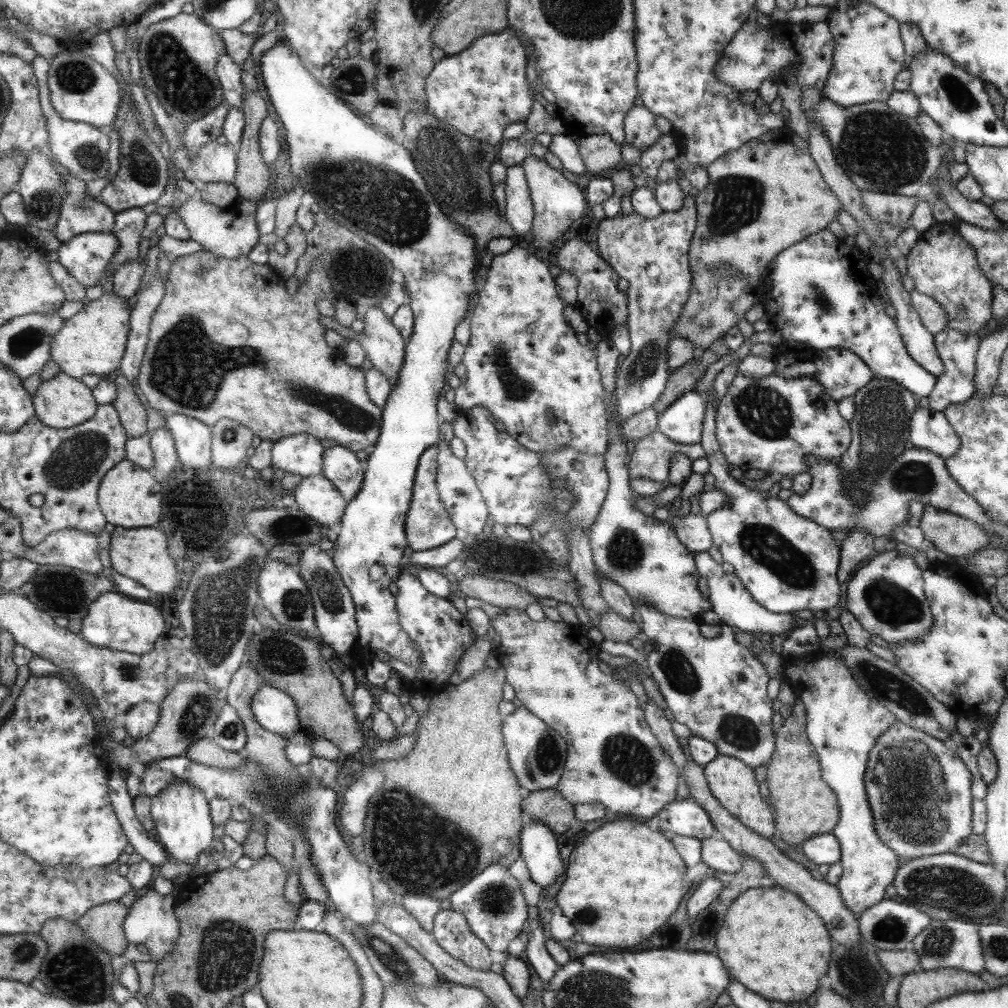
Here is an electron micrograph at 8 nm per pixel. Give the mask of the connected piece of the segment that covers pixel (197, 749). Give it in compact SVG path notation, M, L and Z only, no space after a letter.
M208 738L196 740L184 755L194 762L204 763L206 766L234 768L244 762L244 753L226 750Z

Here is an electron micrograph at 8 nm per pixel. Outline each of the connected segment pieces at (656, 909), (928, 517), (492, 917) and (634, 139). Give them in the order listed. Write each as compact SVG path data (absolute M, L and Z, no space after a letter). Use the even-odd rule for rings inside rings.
M632 820L610 822L596 832L588 834L572 852L568 862L568 874L564 886L556 895L564 916L572 920L572 926L586 944L598 946L636 946L648 940L680 906L684 894L690 890L690 882L684 880L686 866L675 844L660 832L650 830L644 824L632 824Z
M924 504L923 509L919 527L924 531L924 538L932 541L934 547L949 558L970 556L988 546L987 531L972 519L928 504Z
M499 863L492 864L450 896L451 909L467 918L471 930L479 935L491 950L506 952L508 942L518 938L526 920L528 904L520 892L520 882Z
M635 106L624 122L626 136L625 144L634 146L637 150L650 149L663 136L656 127L656 116L644 106Z

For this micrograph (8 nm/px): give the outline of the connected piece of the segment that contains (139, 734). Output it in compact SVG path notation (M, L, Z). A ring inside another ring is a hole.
M142 701L130 708L124 722L128 735L138 740L150 734L159 722L160 709L160 704L150 701Z

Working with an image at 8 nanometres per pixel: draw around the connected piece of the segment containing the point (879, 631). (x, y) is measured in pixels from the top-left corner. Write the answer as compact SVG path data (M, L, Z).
M895 548L880 553L867 565L856 571L855 578L848 582L845 601L846 609L856 617L862 628L866 629L871 635L880 636L882 640L889 644L901 644L908 640L923 638L926 633L931 632L930 629L934 625L932 606L928 601L924 587L923 570L916 565L914 558L910 558L910 554L903 554Z

